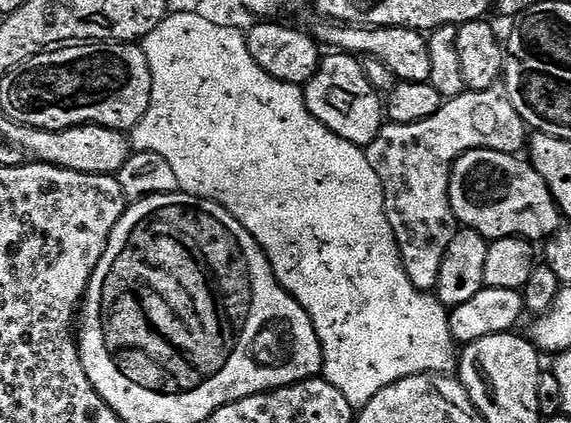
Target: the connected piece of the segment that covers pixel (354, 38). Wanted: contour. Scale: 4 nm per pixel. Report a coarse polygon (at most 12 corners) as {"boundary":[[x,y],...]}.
{"boundary":[[324,23],[321,46],[373,57],[397,82],[430,79],[418,29]]}

